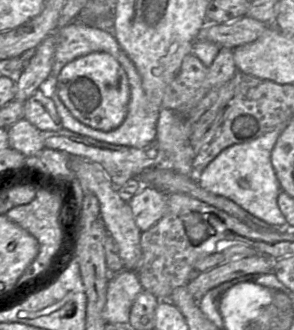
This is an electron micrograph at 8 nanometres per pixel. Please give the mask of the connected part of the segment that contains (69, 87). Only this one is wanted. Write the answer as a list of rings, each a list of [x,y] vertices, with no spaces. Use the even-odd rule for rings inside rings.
[[[93,52],[66,64],[56,79],[58,97],[81,123],[101,131],[118,128],[126,118],[130,85],[126,71],[111,54]]]

